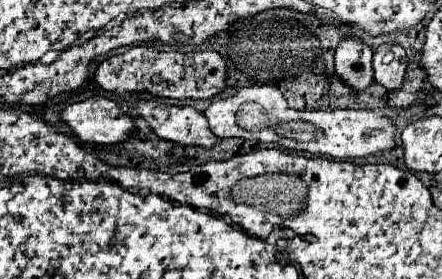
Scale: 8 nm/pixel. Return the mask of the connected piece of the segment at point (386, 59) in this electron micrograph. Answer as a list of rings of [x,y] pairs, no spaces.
[[[384,44],[374,54],[374,82],[384,86],[388,92],[400,90],[408,58],[404,48],[398,44]]]

